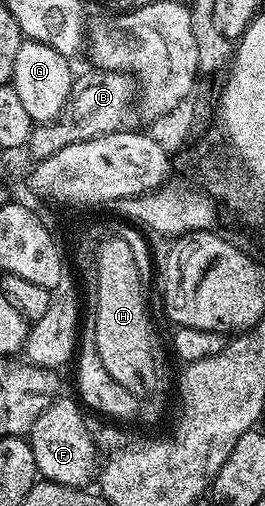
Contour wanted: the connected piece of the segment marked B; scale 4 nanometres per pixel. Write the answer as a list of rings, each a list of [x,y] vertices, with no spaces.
[[[92,69],[89,75],[75,76],[72,92],[64,112],[55,123],[41,123],[33,126],[32,135],[28,138],[28,151],[33,160],[39,161],[46,157],[54,157],[58,149],[66,149],[66,145],[74,145],[78,141],[90,141],[94,137],[102,137],[119,131],[131,131],[136,124],[136,95],[138,99],[138,79],[127,71],[101,71]]]

